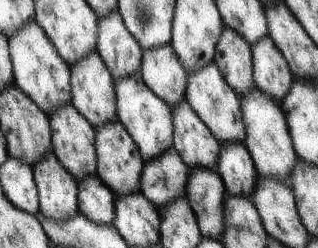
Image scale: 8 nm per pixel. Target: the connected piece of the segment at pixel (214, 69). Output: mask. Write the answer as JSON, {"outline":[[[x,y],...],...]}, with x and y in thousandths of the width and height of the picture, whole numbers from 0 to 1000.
{"outline":[[[676,250],[632,266],[629,282],[591,290],[588,411],[607,448],[642,484],[642,500],[670,532],[689,573],[767,573],[777,532],[767,468],[758,460],[755,391],[720,347],[701,290]]]}

